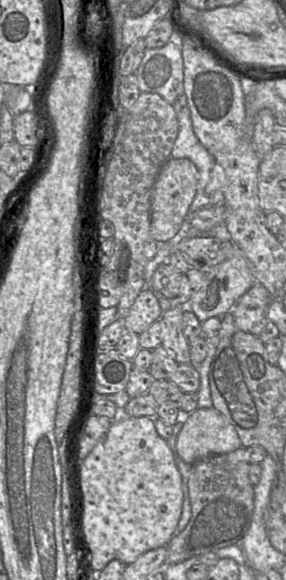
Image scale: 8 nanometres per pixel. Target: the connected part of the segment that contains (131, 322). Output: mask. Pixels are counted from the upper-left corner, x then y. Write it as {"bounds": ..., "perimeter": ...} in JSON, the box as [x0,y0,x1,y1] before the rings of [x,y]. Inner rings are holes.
{"bounds":[121,288,163,335],"perimeter":[[[145,288],[135,299],[128,314],[121,318],[121,322],[126,332],[139,335],[159,320],[162,314],[163,310],[154,291]]]}

